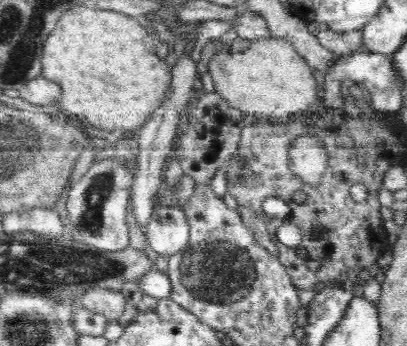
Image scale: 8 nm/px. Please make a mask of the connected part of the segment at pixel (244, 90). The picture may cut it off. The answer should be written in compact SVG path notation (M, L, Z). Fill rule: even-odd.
M238 37L212 56L209 73L215 91L228 100L228 106L246 112L252 120L286 121L319 102L312 68L286 38Z

